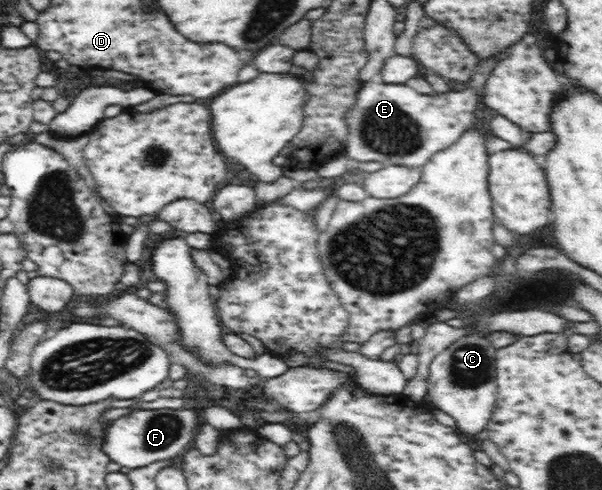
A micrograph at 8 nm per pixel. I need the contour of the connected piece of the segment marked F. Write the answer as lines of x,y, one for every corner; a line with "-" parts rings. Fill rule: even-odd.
148,409
148,411
134,410
112,421
112,431
108,431
108,441
102,443
103,451
108,454
108,458
122,467
137,469
148,465
159,463
160,461
174,460
177,455
182,456
186,447
192,443
192,435
196,433
196,427
200,423
200,415
192,409

